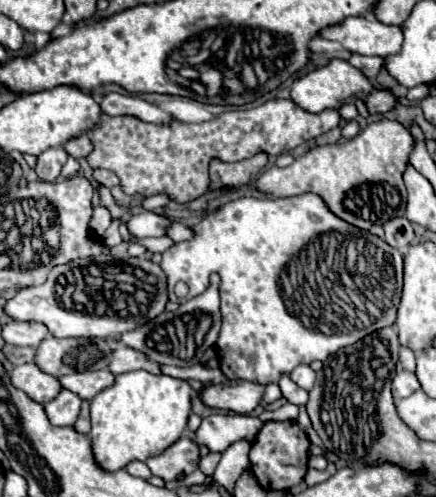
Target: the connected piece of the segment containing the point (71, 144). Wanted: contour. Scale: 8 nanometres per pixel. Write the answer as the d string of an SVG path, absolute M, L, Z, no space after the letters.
M80 135L80 137L72 139L72 141L68 141L64 145L64 149L74 159L82 159L82 157L88 157L88 153L92 153L92 141L88 139L88 135Z

